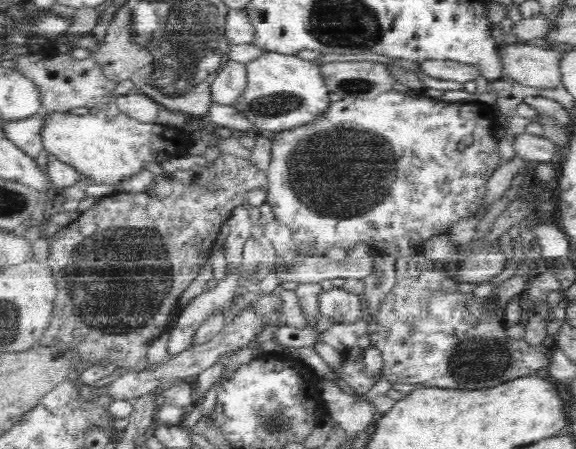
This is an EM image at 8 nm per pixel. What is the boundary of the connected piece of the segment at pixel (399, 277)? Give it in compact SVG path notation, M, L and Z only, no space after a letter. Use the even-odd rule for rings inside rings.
M411 255L403 258L395 258L395 279L396 286L388 293L384 305L380 307L374 323L368 326L367 335L370 338L370 346L368 348L376 349L384 360L384 365L381 368L381 377L390 382L408 383L408 385L430 386L442 389L486 389L486 387L496 387L496 385L505 384L509 381L518 379L524 376L534 376L540 374L542 369L547 369L552 365L552 357L554 357L555 346L552 340L545 341L539 345L532 345L525 338L514 339L511 336L513 330L508 329L503 323L503 315L496 316L496 308L494 306L493 297L476 297L474 293L460 293L458 286L460 279L454 279L452 271L444 271L442 266L432 267L432 262L424 255Z

